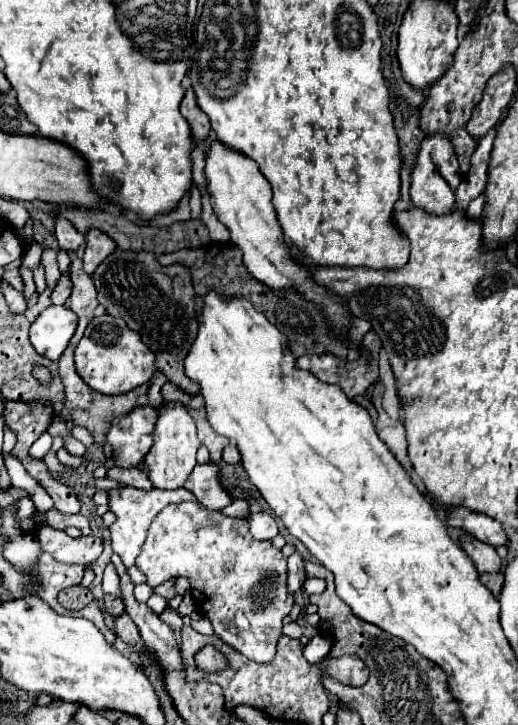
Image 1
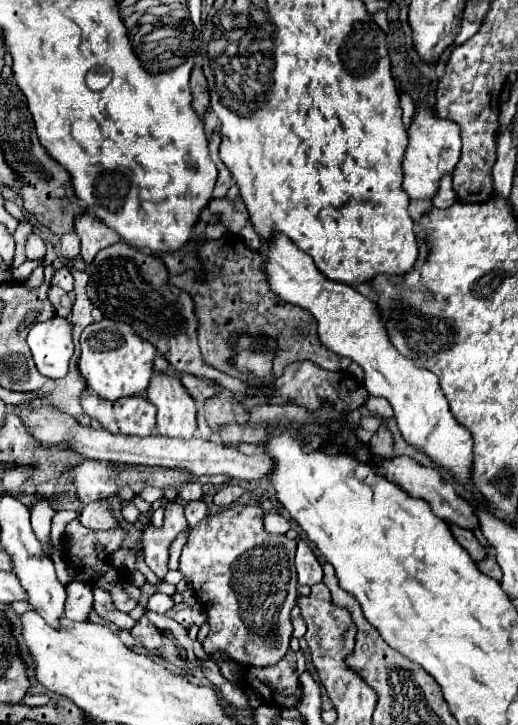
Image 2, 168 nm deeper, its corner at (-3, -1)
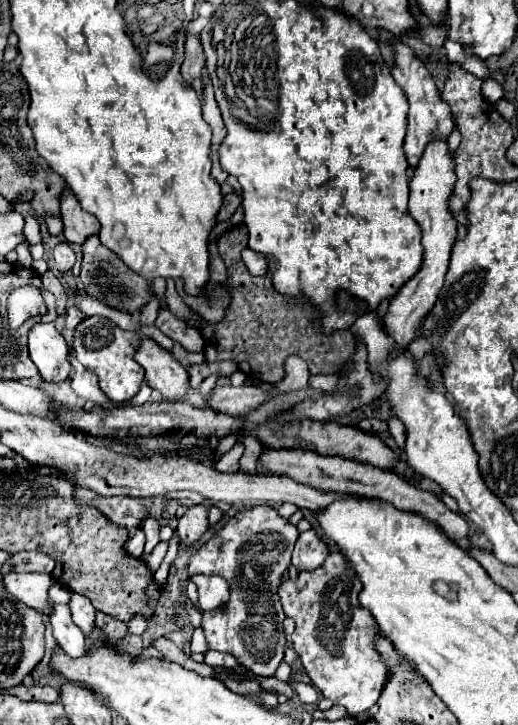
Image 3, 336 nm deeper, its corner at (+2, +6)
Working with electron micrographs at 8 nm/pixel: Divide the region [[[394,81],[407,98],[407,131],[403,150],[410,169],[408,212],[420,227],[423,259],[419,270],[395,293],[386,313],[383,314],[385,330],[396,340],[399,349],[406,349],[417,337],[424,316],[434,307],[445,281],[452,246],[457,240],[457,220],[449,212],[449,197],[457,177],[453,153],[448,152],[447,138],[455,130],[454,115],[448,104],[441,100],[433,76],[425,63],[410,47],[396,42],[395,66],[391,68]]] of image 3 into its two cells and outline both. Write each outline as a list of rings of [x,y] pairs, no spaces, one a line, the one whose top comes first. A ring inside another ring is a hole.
[[[401,41],[396,42],[395,66],[391,68],[391,73],[396,84],[404,91],[409,104],[403,150],[410,172],[412,172],[418,167],[420,158],[424,155],[424,149],[427,149],[428,144],[436,140],[447,141],[447,138],[455,130],[454,115],[448,104],[441,100],[441,92],[437,90],[433,76],[430,75],[425,63]]]
[[[436,140],[428,144],[409,179],[408,212],[420,227],[423,259],[419,270],[399,288],[383,314],[384,328],[396,340],[399,349],[406,349],[417,337],[424,316],[434,307],[444,284],[452,246],[457,240],[457,220],[449,212],[449,197],[456,180],[453,153],[448,152],[447,141]]]

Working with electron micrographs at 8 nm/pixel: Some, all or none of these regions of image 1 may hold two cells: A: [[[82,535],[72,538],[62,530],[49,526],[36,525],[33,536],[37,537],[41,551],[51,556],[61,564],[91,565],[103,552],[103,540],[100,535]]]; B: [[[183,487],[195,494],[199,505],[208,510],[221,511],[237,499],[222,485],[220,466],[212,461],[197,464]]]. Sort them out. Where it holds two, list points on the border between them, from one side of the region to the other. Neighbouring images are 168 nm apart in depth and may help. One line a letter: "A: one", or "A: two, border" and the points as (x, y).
A: one
B: one

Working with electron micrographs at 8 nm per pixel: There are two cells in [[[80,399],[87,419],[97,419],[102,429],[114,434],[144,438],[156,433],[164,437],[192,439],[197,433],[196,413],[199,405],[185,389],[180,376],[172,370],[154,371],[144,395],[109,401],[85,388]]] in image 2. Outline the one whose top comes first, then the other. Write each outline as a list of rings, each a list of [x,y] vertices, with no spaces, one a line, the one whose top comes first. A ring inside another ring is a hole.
[[[154,371],[144,395],[157,408],[156,434],[180,439],[195,436],[199,405],[176,372]]]
[[[85,388],[80,399],[87,419],[97,419],[106,431],[138,438],[155,433],[157,408],[145,395],[109,401]]]

